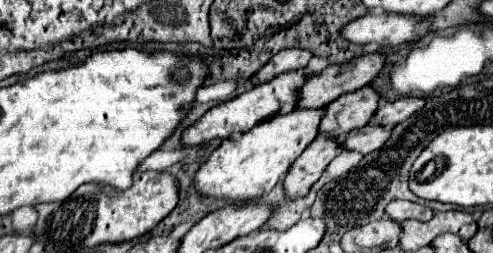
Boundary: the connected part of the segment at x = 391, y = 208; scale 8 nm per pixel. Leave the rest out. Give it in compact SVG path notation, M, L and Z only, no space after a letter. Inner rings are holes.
M394 200L394 202L390 202L386 206L386 214L388 214L390 220L394 220L398 224L402 220L408 220L408 218L420 220L420 222L428 222L434 216L434 212L430 208L420 206L420 204L412 204L412 202L406 202L406 200Z

